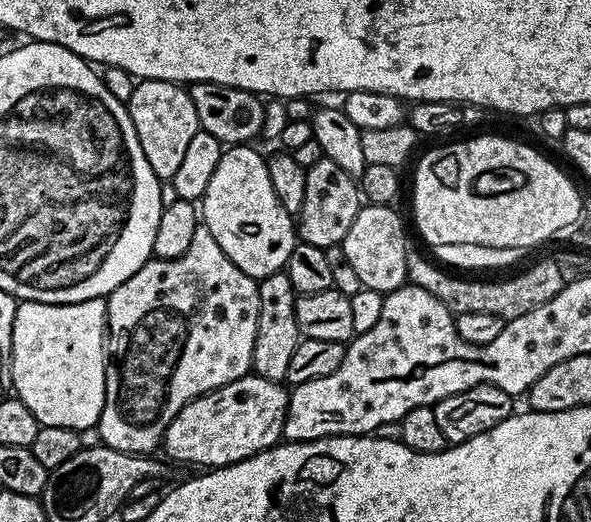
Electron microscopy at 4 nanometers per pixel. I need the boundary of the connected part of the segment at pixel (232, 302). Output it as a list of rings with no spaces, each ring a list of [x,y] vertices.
[[[198,225],[195,229],[195,237],[191,237],[191,245],[187,253],[183,253],[174,259],[158,259],[150,257],[148,261],[119,289],[112,291],[105,299],[105,325],[107,328],[107,362],[105,364],[105,404],[103,413],[99,417],[96,427],[101,434],[101,442],[111,449],[119,449],[123,453],[132,455],[149,455],[150,453],[162,446],[165,438],[167,425],[192,399],[197,399],[200,395],[205,395],[213,391],[216,387],[227,385],[239,377],[250,374],[253,365],[253,346],[255,345],[255,333],[257,332],[257,318],[259,317],[259,289],[257,288],[258,280],[253,279],[243,269],[239,269],[219,249],[219,241],[211,237],[211,233],[203,225]]]

